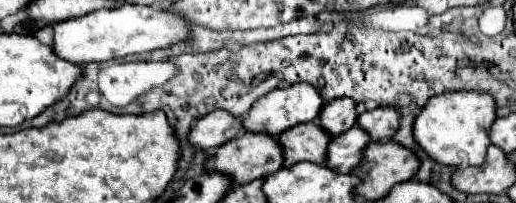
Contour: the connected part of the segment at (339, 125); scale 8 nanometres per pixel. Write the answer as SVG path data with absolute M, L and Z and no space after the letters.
M337 98L323 106L317 124L329 134L337 136L355 124L355 102L351 98Z

